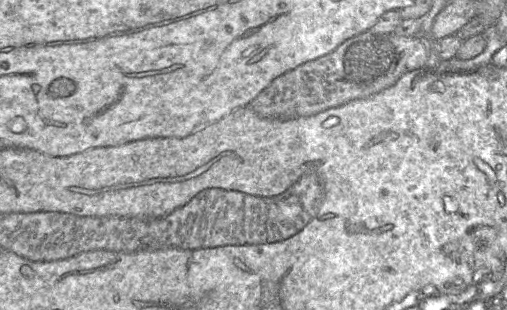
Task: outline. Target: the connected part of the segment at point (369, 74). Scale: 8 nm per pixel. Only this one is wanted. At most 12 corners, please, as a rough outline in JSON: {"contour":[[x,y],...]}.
{"contour":[[366,31],[275,78],[248,106],[281,121],[393,86],[429,35]]}

